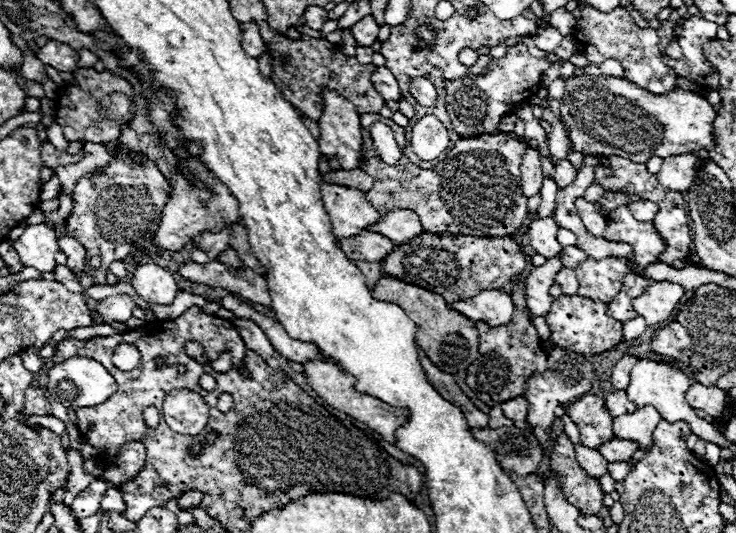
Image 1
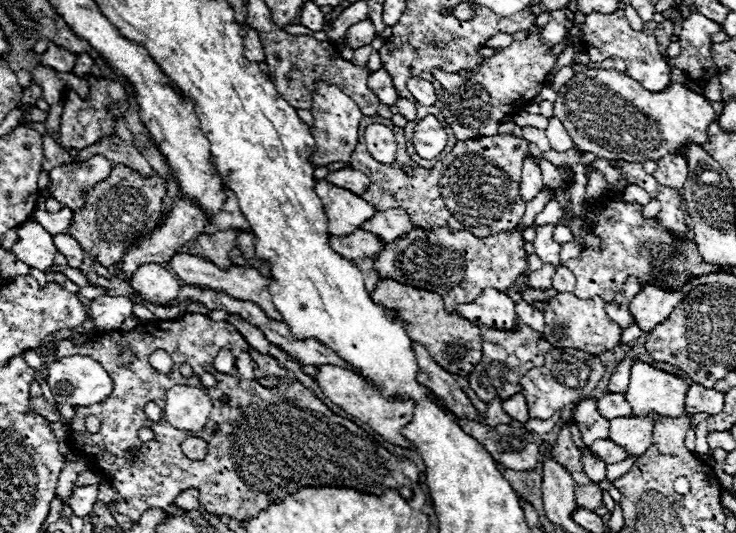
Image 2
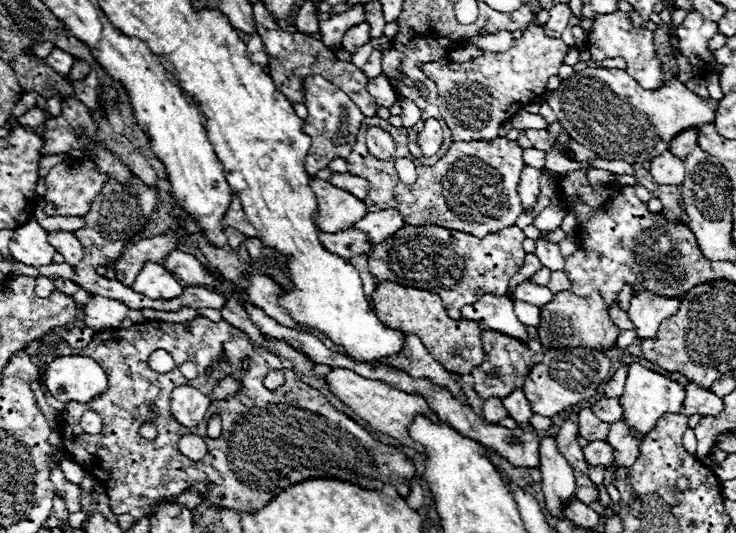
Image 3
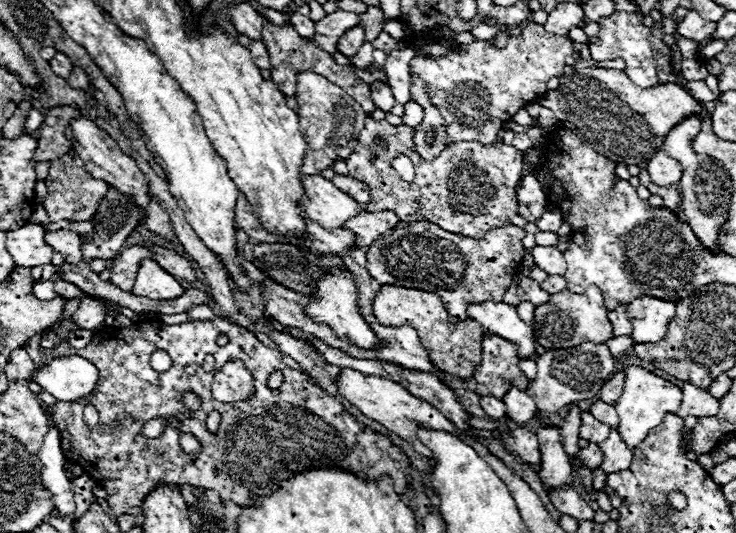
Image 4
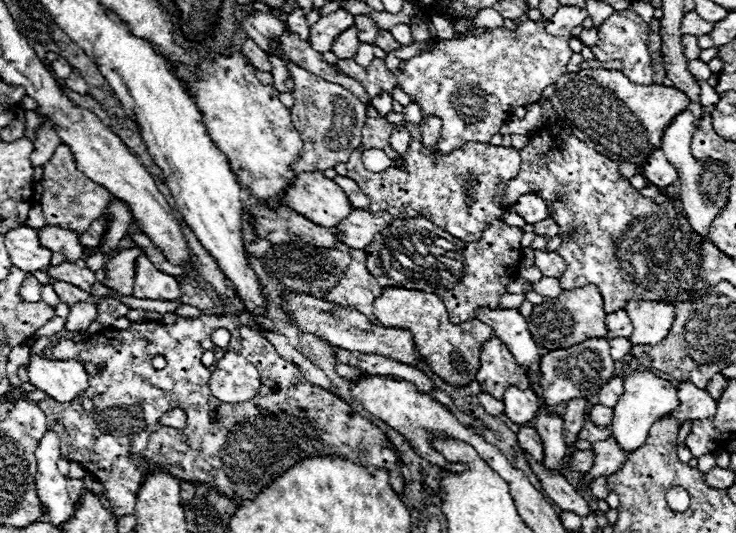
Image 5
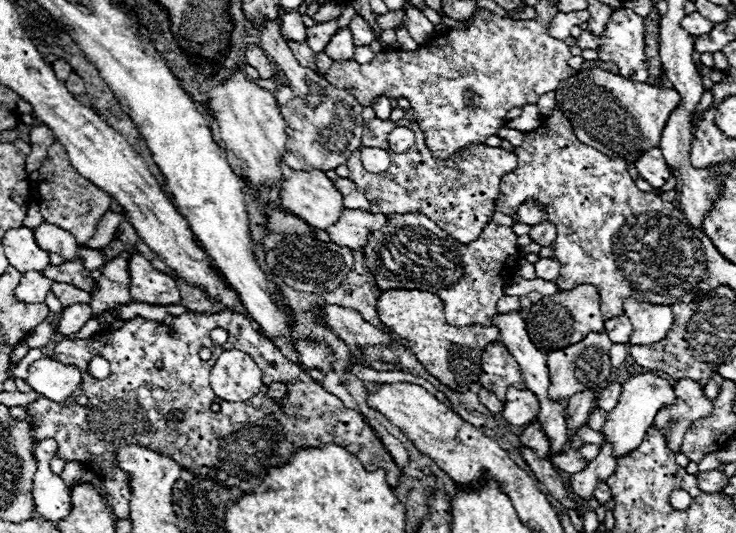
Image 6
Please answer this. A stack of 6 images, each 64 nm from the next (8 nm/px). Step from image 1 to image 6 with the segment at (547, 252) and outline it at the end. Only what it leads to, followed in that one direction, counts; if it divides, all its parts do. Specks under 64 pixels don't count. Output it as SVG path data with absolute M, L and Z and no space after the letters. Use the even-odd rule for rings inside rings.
M538 258L536 266L536 274L542 280L556 280L560 276L560 262L554 258Z

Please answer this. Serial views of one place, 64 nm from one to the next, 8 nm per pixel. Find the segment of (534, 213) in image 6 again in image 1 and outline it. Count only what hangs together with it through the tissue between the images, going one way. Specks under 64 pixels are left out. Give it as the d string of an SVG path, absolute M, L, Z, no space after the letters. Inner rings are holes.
M528 148L528 152L524 154L524 160L522 160L522 192L524 196L534 196L540 192L540 186L542 186L542 178L544 178L544 172L542 172L542 162L540 162L540 150L536 148Z

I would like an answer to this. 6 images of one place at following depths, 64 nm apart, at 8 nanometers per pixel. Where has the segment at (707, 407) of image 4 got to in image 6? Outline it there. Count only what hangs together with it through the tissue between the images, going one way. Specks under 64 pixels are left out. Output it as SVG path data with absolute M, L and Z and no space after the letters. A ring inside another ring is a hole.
M692 380L676 382L674 392L676 392L676 404L672 408L662 408L656 414L654 426L664 428L668 432L668 446L674 452L678 452L690 424L698 418L710 416L714 404L704 396L704 390Z

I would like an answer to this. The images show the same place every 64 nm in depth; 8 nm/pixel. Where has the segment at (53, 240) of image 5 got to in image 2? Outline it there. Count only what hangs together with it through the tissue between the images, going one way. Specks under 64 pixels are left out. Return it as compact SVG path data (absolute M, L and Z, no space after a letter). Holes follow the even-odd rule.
M56 234L54 244L56 244L58 252L62 252L66 256L70 268L80 268L82 266L84 250L80 248L80 244L70 234Z

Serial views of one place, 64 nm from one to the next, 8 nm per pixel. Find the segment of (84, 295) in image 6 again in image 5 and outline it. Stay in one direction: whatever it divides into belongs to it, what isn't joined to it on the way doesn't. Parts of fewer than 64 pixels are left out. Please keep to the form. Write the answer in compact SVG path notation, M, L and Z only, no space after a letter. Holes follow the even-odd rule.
M54 282L54 292L58 294L60 302L64 304L76 304L76 302L82 302L82 300L90 300L90 302L96 302L94 298L96 296L88 296L88 292L82 292L80 288L72 288L72 284L60 284L60 282Z

